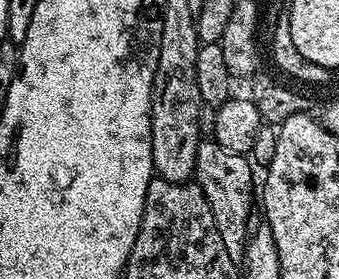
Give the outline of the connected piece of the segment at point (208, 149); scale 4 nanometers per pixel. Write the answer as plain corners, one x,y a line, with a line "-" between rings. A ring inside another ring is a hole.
200,139
193,180
205,194
209,210
213,210
213,222
217,222
217,230
221,234
221,242
225,242
225,250
229,250
229,258
236,262
242,261
247,249
247,237
252,227
251,211
257,208
257,180
255,184
251,170
253,164
247,156
225,150
214,139

